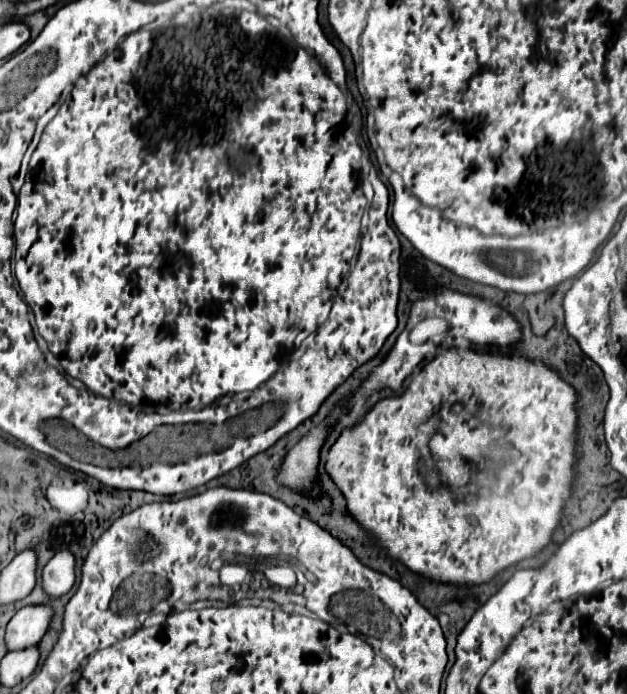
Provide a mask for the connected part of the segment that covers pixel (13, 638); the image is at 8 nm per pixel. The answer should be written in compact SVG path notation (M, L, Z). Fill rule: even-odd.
M41 604L41 606L21 608L7 624L7 630L5 630L7 650L13 652L13 650L37 646L43 634L47 632L51 618L53 618L51 606Z

